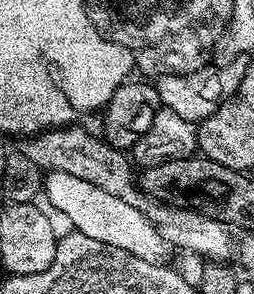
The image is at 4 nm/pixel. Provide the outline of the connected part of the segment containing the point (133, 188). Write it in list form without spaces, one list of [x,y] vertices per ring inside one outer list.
[[[70,125],[42,131],[40,135],[22,142],[25,144],[20,145],[19,151],[31,161],[35,161],[35,165],[41,167],[42,172],[75,173],[75,177],[83,177],[83,181],[91,181],[91,185],[99,185],[99,189],[135,205],[135,209],[142,211],[147,221],[155,225],[159,237],[163,237],[163,241],[170,248],[178,247],[181,251],[202,255],[205,261],[213,265],[225,265],[230,262],[229,258],[232,255],[234,258],[234,232],[226,224],[215,221],[198,211],[190,211],[187,207],[173,207],[170,203],[159,203],[153,196],[146,195],[139,189],[138,180],[135,178],[135,167],[130,156],[124,151],[118,151],[98,136],[97,139],[91,132],[84,131],[81,125]]]

